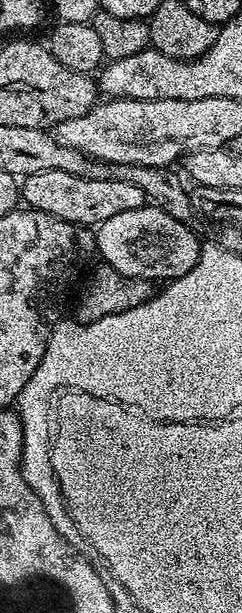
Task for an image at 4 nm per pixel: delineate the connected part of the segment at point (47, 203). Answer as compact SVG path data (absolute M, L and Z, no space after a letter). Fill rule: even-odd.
M57 170L27 175L20 182L20 196L27 209L46 212L58 220L89 228L98 228L103 222L110 220L110 216L134 212L134 208L142 208L146 204L144 193L142 188L138 188L138 184L113 178L89 178L83 174Z

